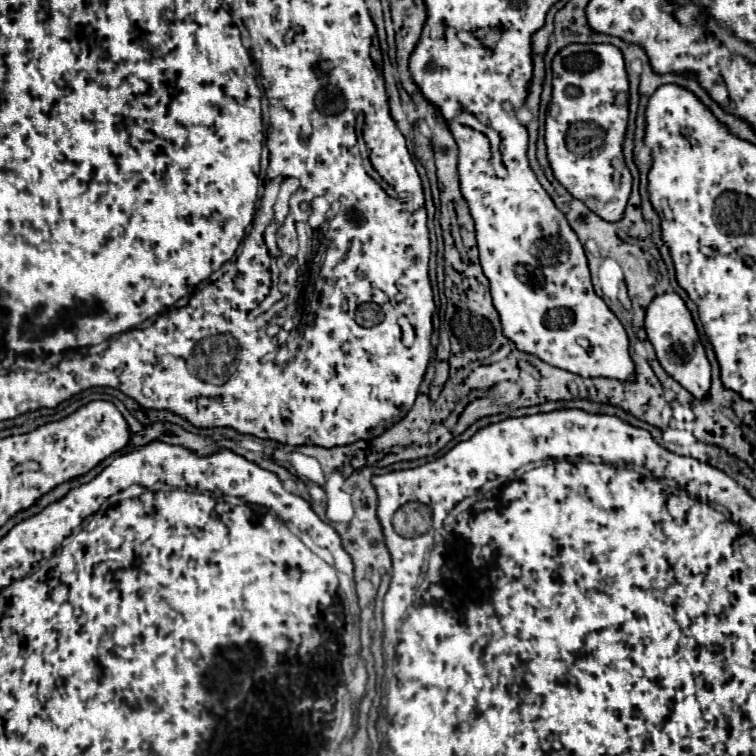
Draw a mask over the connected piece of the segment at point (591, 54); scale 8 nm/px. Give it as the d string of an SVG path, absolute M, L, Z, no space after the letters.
M570 44L552 58L552 102L546 112L546 154L556 180L580 202L584 202L602 220L616 222L622 218L632 176L624 164L622 140L628 124L628 78L622 52L610 44Z

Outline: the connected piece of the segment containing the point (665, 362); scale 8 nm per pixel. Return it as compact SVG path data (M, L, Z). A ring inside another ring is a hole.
M674 292L656 296L646 308L644 328L646 328L646 336L648 336L650 344L656 350L656 356L658 356L658 362L662 364L662 368L676 382L680 382L692 396L704 398L710 388L710 362L704 354L704 348L698 338L698 330L694 326L692 314L686 308L684 300Z

